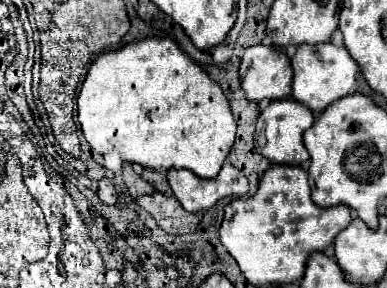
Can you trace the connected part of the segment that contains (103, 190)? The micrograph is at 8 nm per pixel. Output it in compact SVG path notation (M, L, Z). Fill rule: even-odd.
M102 178L98 184L100 184L100 186L98 186L98 198L100 198L104 204L116 204L118 194L116 194L116 190L114 190L114 184L112 184L108 178Z

